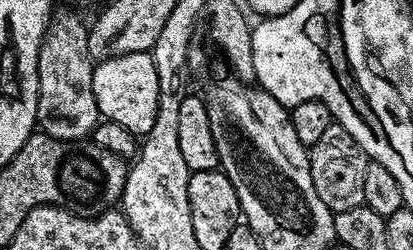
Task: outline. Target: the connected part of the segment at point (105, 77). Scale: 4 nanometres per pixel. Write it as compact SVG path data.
M134 52L106 58L93 67L94 98L98 102L101 117L110 122L118 122L118 126L126 126L133 136L143 138L154 126L154 118L158 114L158 70L154 70L154 58L151 52Z

